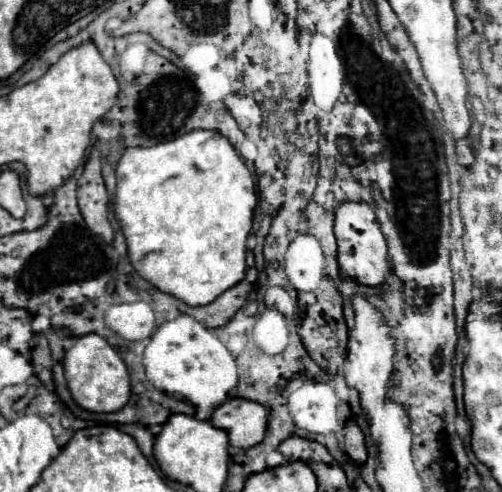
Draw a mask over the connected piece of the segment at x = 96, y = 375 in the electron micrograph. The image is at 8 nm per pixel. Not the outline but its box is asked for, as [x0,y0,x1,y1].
[63,334,129,412]

